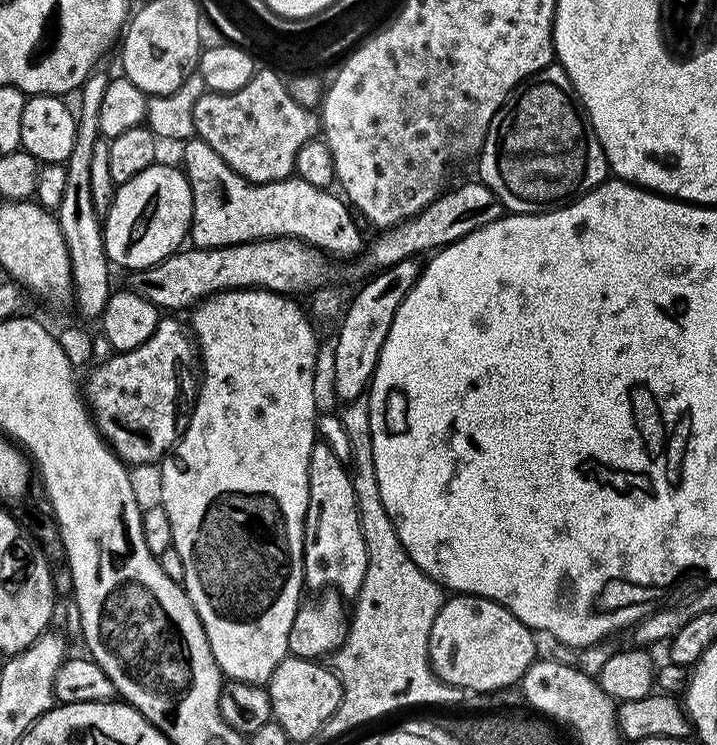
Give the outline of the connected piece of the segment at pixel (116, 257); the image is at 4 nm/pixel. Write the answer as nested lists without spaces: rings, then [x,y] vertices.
[[[154,163],[146,170],[142,170],[142,174],[130,178],[130,182],[117,187],[108,215],[102,220],[105,254],[116,268],[117,266],[124,268],[123,270],[149,268],[162,262],[167,256],[181,251],[182,245],[189,239],[191,226],[192,188],[188,185],[187,176],[179,167]]]

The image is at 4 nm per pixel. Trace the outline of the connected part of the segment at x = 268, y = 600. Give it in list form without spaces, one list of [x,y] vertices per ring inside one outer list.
[[[233,290],[230,292],[218,292],[215,296],[208,297],[207,300],[201,300],[191,309],[192,324],[190,320],[190,331],[195,339],[198,349],[198,360],[202,365],[202,379],[198,384],[196,394],[196,403],[192,406],[192,411],[186,420],[186,427],[179,433],[178,439],[174,445],[174,451],[165,456],[160,468],[160,498],[159,503],[164,506],[166,514],[170,518],[170,529],[173,531],[172,547],[178,550],[178,558],[182,558],[182,570],[184,571],[183,585],[184,591],[188,593],[190,602],[194,606],[194,610],[198,614],[198,618],[202,622],[202,626],[206,630],[206,638],[210,642],[210,650],[214,650],[214,662],[218,662],[221,673],[228,680],[237,680],[238,682],[250,682],[251,684],[267,685],[268,679],[274,674],[274,670],[278,666],[278,662],[282,662],[285,656],[289,655],[287,642],[289,641],[290,626],[294,623],[295,614],[302,605],[300,591],[305,591],[304,582],[304,519],[306,518],[306,510],[308,509],[308,467],[310,466],[310,456],[312,447],[318,442],[317,433],[317,417],[316,410],[316,355],[319,354],[320,348],[316,345],[316,332],[312,329],[313,321],[310,319],[309,313],[304,312],[295,304],[293,297],[288,294],[279,292],[265,292],[263,290]]]

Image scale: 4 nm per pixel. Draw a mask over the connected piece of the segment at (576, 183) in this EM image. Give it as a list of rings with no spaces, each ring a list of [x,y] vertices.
[[[549,66],[527,76],[500,107],[498,114],[494,114],[484,147],[480,150],[479,164],[479,179],[498,194],[505,209],[512,214],[535,214],[549,211],[553,206],[563,206],[585,196],[610,176],[606,154],[592,128],[588,111],[574,90],[574,82],[570,82],[566,70],[559,66]]]

